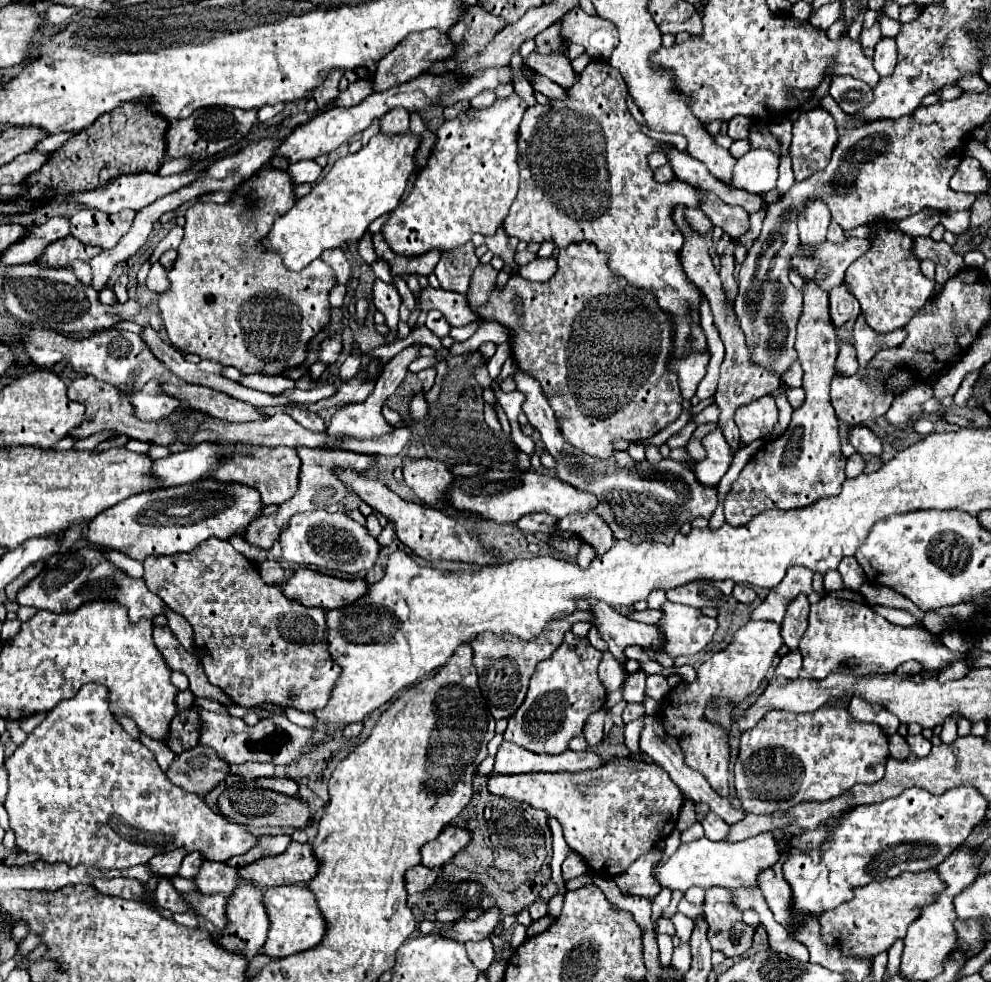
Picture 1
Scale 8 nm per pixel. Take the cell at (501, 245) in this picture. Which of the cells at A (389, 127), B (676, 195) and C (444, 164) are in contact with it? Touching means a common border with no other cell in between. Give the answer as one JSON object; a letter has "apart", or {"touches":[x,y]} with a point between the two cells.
{"A":"apart","B":{"touches":[505,231]},"C":{"touches":[494,233]}}

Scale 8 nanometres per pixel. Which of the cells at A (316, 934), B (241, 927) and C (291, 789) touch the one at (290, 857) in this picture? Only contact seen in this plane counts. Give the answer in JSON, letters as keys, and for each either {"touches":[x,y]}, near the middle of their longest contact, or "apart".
{"A":{"touches":[286,884]},"B":{"touches":[253,883]},"C":"apart"}

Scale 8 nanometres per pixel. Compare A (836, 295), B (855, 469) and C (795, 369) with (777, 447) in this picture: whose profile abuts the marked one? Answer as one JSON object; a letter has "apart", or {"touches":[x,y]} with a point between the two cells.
{"A":{"touches":[829,312]},"B":{"touches":[844,469]},"C":{"touches":[801,369]}}

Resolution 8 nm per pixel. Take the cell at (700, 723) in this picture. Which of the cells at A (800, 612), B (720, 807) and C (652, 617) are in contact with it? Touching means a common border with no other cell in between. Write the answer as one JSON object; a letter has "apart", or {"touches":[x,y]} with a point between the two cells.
{"A":{"touches":[781,634]},"B":{"touches":[685,760]},"C":"apart"}

